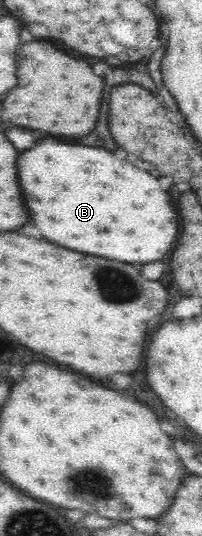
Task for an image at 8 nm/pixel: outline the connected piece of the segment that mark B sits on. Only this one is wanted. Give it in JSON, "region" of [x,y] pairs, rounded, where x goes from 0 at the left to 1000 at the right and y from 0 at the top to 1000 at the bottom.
{"region":[[[203,261],[84,295],[94,351],[124,384],[223,448],[629,493],[728,493],[827,478],[876,448],[886,407],[787,340],[460,272]]]}

